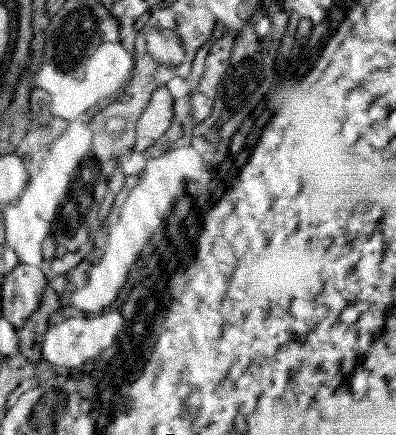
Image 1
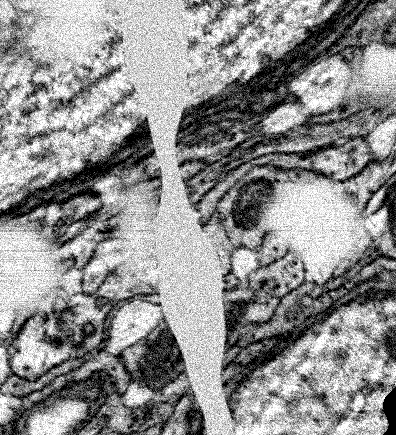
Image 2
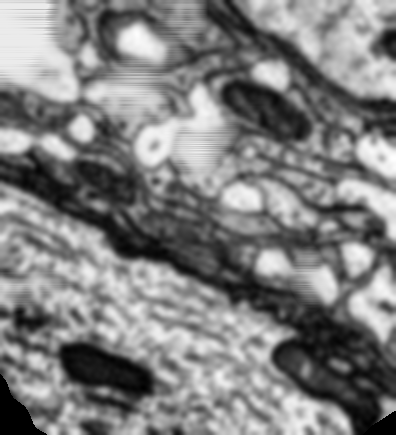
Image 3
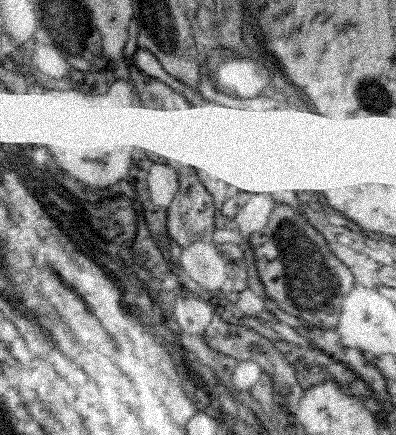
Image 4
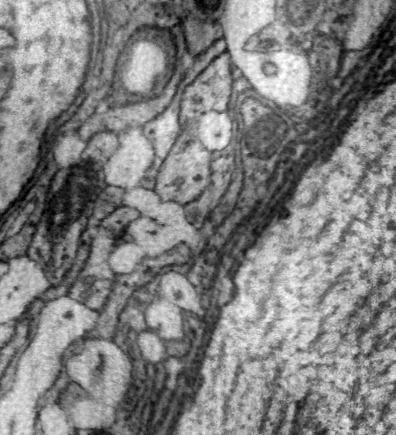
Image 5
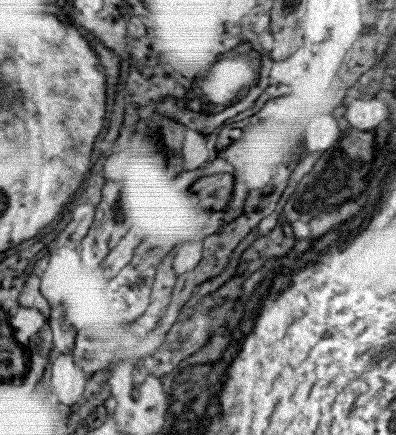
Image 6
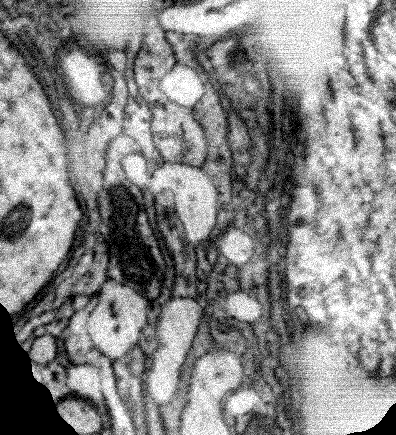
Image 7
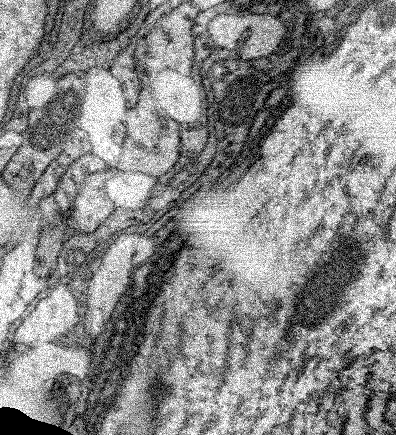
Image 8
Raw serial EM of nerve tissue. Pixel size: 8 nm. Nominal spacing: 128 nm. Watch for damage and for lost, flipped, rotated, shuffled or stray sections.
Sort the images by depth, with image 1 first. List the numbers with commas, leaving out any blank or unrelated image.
1, 2, 6, 3, 8, 5, 7, 4

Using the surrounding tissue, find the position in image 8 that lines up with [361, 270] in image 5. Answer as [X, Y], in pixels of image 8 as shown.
[318, 238]

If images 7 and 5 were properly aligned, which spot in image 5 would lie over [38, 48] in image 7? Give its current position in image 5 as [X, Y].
[114, 34]

